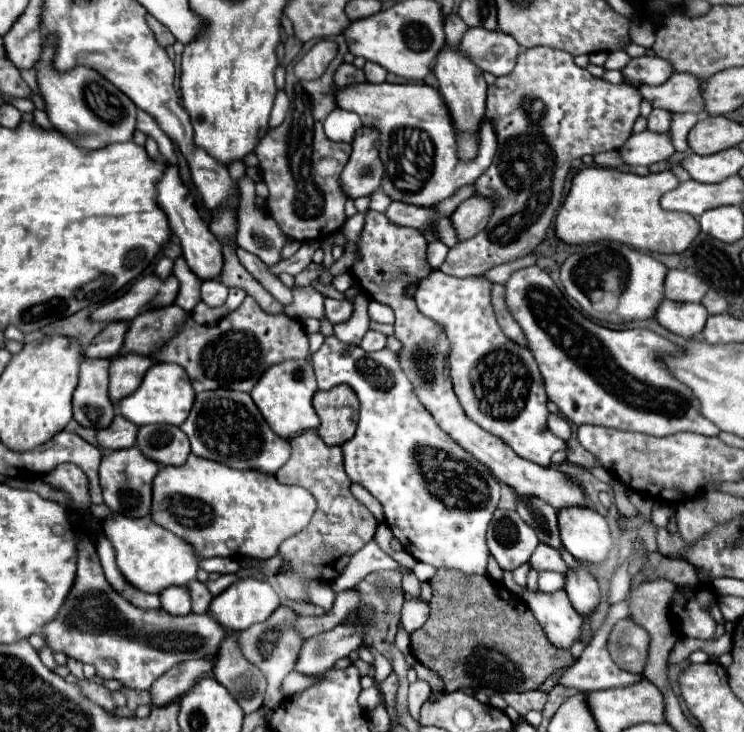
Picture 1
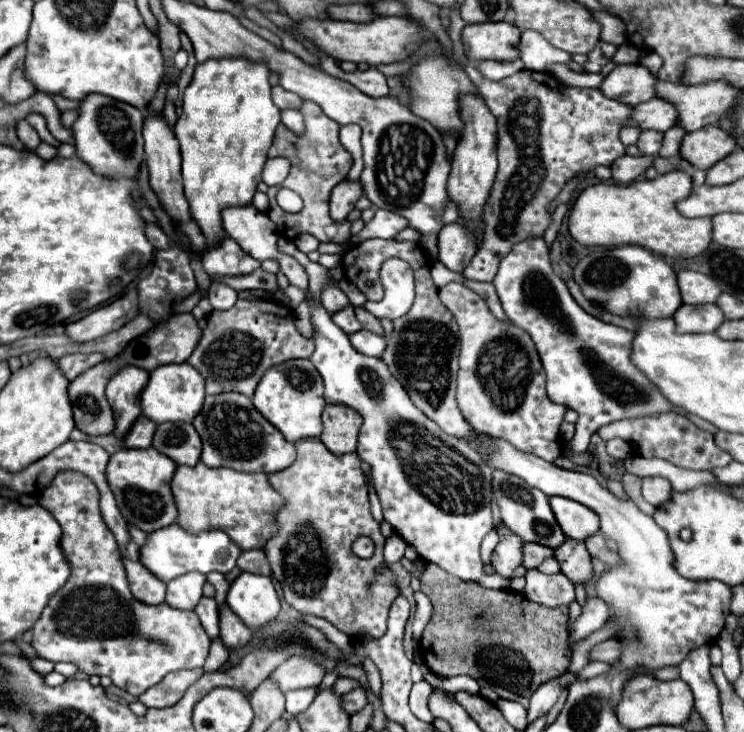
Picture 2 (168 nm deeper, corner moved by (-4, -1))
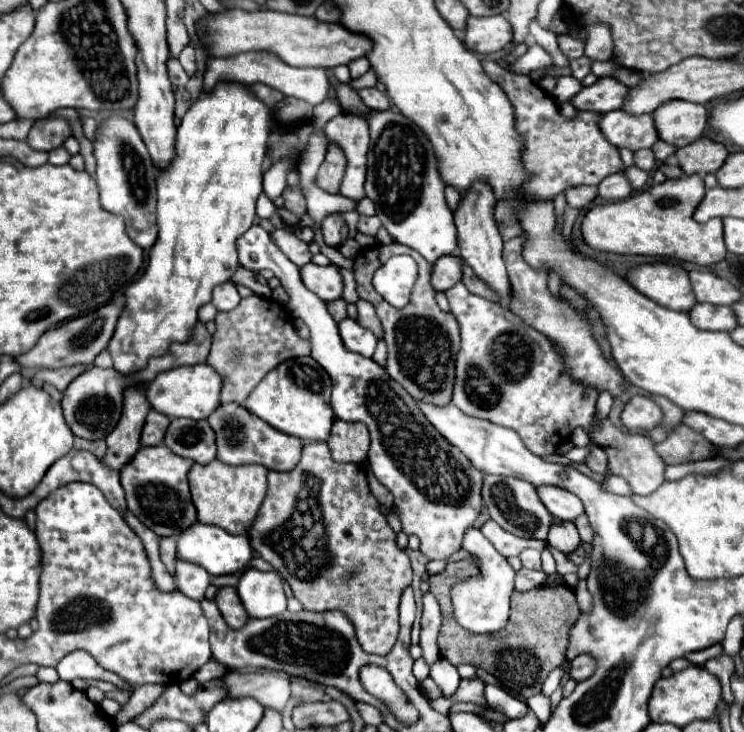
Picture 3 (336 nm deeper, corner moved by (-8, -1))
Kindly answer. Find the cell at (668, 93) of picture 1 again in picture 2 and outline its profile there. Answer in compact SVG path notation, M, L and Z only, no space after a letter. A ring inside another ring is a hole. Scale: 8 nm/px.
M652 97L650 101L634 107L632 119L626 121L626 125L640 125L642 129L668 131L670 127L676 125L676 107L672 107L672 103L664 103L664 99Z

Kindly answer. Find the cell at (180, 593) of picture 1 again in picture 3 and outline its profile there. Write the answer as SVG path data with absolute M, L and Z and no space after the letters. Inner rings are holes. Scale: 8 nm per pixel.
M178 559L176 585L186 597L202 601L204 591L210 585L210 575L208 575L208 571L204 571L204 567L200 567L196 563L184 563L182 559Z

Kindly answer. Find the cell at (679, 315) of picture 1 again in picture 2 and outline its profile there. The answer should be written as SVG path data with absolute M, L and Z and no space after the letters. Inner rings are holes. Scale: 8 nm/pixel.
M682 304L674 313L674 321L680 333L712 333L724 321L724 315L716 304Z

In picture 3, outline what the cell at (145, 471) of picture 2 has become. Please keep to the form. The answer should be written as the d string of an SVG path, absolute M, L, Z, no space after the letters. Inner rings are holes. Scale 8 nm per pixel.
M156 445L142 447L124 471L120 471L128 509L160 537L176 537L196 523L196 507L188 491L188 471L192 465L192 459L180 459L180 455L168 451L168 447Z

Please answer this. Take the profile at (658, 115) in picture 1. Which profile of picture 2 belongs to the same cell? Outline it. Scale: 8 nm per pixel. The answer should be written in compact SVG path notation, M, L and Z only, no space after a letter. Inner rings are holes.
M642 131L640 139L638 139L640 153L656 155L662 147L662 139L664 139L664 135L660 135L660 131Z

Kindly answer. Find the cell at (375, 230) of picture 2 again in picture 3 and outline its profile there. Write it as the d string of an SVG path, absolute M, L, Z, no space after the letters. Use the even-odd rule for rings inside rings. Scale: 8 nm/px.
M360 215L360 221L358 221L358 225L356 225L356 231L364 233L364 235L376 235L376 231L380 229L380 225L382 225L382 223L380 223L380 219Z

